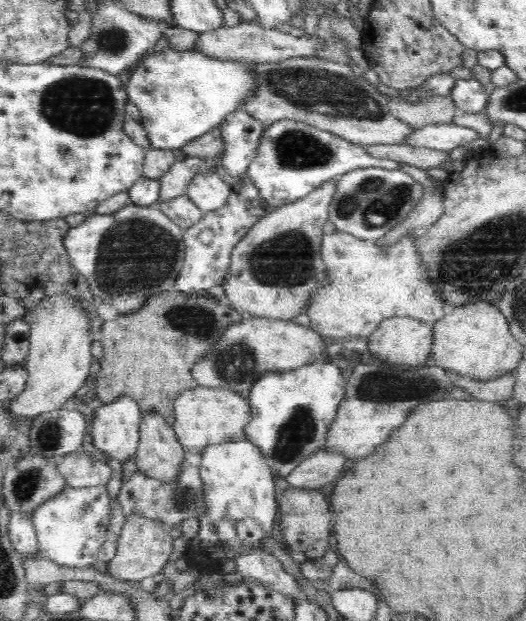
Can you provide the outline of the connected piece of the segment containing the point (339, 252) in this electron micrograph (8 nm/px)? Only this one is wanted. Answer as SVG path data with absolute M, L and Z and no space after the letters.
M417 230L417 232L401 238L399 242L387 248L377 246L374 241L358 239L341 231L324 234L320 253L326 266L329 282L327 286L313 291L309 306L305 310L311 319L310 328L324 338L331 337L331 340L345 342L351 338L368 338L387 318L410 317L430 326L437 323L437 320L445 318L445 314L451 312L453 308L443 306L441 294L435 292L437 286L431 284L428 279L414 243L414 240L424 231Z

